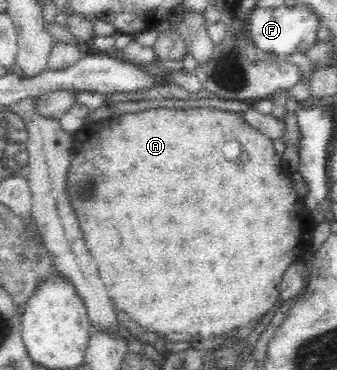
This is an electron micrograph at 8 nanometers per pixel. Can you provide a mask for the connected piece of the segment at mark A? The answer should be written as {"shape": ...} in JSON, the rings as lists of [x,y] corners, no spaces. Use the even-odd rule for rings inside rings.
{"shape":[[[148,109],[120,117],[95,121],[73,134],[72,161],[66,177],[66,195],[92,254],[99,274],[118,311],[126,312],[145,332],[188,333],[202,338],[232,332],[249,325],[258,315],[265,315],[279,296],[279,283],[291,263],[313,246],[315,221],[304,208],[300,192],[292,188],[292,172],[284,159],[276,155],[272,140],[253,129],[238,113],[200,109]]]}

